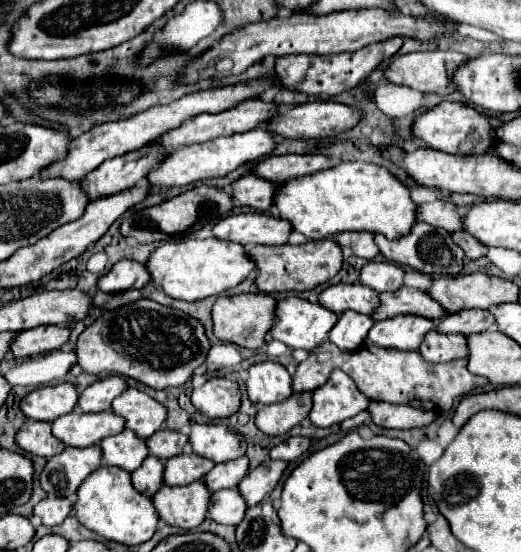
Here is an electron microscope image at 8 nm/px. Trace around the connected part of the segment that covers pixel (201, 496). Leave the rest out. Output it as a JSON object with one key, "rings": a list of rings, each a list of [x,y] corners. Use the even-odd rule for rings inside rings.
{"rings":[[[202,480],[188,486],[162,486],[152,496],[158,518],[164,524],[182,530],[192,530],[204,522],[208,500],[210,490],[206,488],[206,484],[202,484]]]}

